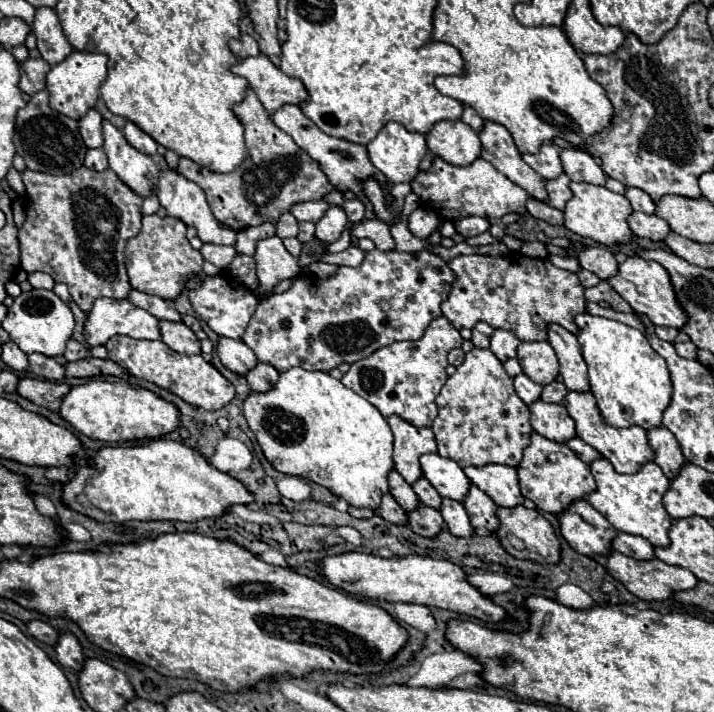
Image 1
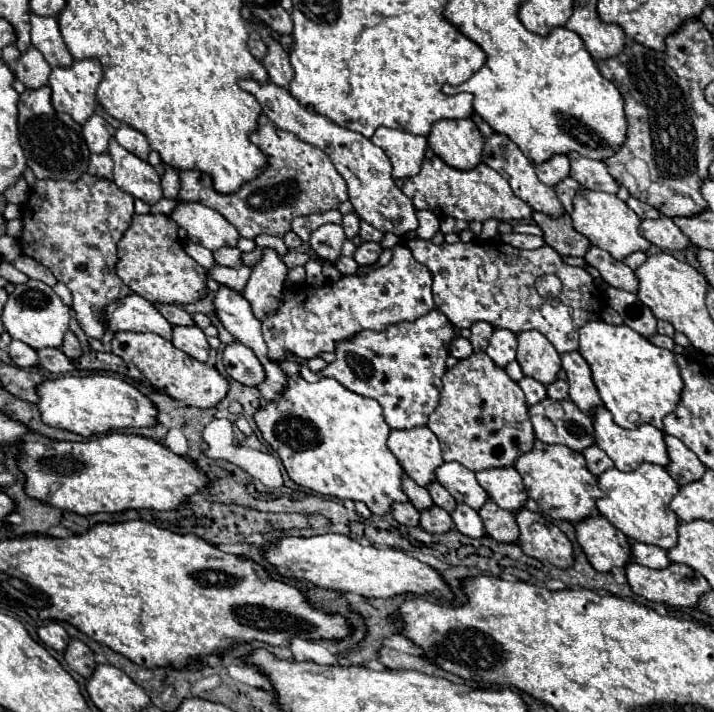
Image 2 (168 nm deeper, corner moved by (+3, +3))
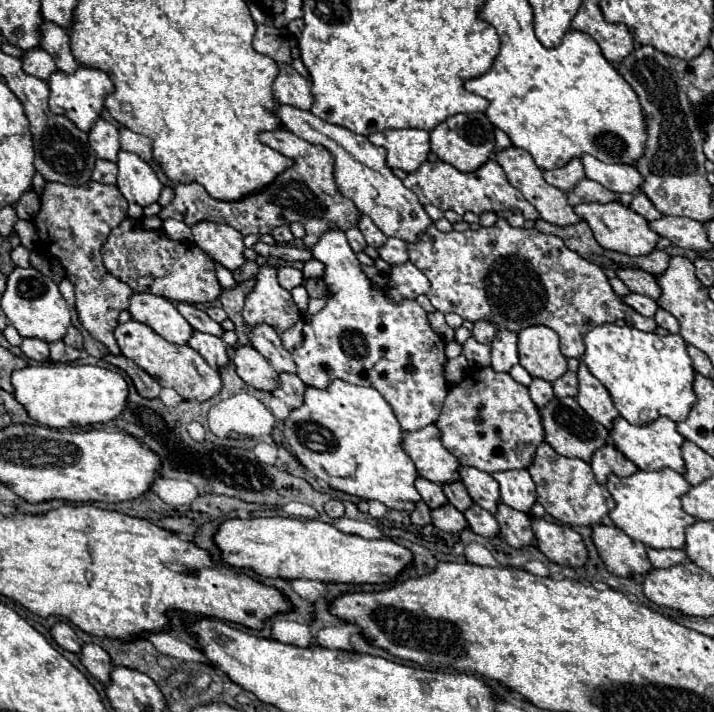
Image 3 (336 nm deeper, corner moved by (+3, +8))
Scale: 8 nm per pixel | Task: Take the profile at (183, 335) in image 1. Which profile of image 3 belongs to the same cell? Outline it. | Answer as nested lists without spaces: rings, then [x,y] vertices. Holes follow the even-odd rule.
[[[193,332],[193,336],[189,338],[187,344],[193,350],[197,350],[209,362],[211,368],[217,368],[219,370],[219,368],[227,366],[227,362],[229,362],[227,352],[225,352],[225,344],[217,336],[203,334],[203,332]]]

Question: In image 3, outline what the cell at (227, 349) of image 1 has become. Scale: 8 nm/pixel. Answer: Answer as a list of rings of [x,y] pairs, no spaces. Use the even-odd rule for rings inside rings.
[[[237,346],[233,364],[235,364],[239,378],[257,390],[271,392],[279,384],[277,372],[253,346]]]

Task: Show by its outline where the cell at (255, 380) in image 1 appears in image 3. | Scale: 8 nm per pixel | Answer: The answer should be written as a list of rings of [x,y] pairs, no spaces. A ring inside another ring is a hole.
[[[281,372],[279,374],[279,386],[271,392],[275,398],[283,400],[289,408],[299,408],[303,402],[303,388],[305,384],[299,380],[299,376],[291,372]]]

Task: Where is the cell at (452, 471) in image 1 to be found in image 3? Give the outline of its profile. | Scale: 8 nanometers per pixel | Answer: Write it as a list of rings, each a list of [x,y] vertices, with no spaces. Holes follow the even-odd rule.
[[[461,466],[457,472],[473,502],[493,514],[499,504],[499,484],[491,478],[491,474],[471,466]]]

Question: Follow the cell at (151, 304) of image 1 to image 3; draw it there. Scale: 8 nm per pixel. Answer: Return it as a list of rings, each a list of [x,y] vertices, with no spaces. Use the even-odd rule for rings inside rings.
[[[179,302],[175,304],[175,308],[179,310],[179,314],[199,332],[207,332],[207,334],[213,334],[213,336],[221,336],[223,334],[223,328],[211,320],[203,310],[195,308],[193,304],[185,304],[185,302]]]

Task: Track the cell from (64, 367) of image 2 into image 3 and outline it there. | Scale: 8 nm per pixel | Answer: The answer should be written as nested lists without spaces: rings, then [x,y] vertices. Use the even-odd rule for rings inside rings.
[[[61,340],[51,342],[49,350],[51,350],[51,362],[75,362],[81,356],[81,352],[77,348],[71,348]]]

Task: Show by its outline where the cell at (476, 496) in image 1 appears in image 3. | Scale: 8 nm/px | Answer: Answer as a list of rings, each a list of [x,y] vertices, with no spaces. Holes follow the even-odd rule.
[[[499,502],[497,512],[495,512],[495,520],[499,522],[499,536],[513,548],[521,548],[531,544],[533,532],[531,532],[531,516],[519,510],[513,510],[509,506],[505,506],[503,502]]]

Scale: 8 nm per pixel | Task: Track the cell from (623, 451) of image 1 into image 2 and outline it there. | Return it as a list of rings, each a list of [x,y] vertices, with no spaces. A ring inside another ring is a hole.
[[[597,407],[595,415],[595,439],[597,445],[611,457],[611,461],[615,463],[615,467],[619,471],[635,471],[639,469],[641,463],[655,463],[661,467],[667,467],[671,463],[669,455],[667,455],[667,445],[665,445],[665,433],[653,425],[641,425],[637,429],[623,429],[619,425],[615,425],[611,413],[605,407]]]

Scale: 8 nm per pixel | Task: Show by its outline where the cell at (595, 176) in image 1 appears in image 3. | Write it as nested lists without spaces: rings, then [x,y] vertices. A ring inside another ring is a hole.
[[[589,154],[581,156],[583,168],[585,168],[585,176],[589,180],[599,182],[601,186],[605,186],[607,190],[615,192],[615,194],[623,194],[623,192],[635,192],[639,190],[643,178],[641,174],[627,164],[605,164]]]

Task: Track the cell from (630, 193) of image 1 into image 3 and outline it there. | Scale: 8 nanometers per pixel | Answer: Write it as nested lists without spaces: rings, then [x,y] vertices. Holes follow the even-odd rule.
[[[637,192],[635,194],[635,198],[633,198],[633,202],[631,202],[631,208],[637,212],[637,214],[641,214],[645,220],[659,220],[661,218],[661,214],[655,210],[655,206],[651,204],[651,200],[643,194],[643,192]]]

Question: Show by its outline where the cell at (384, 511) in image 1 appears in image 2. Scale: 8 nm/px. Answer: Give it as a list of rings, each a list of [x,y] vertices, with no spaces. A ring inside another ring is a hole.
[[[395,503],[391,513],[393,513],[395,521],[399,521],[399,523],[403,523],[407,527],[417,527],[419,525],[421,513],[411,503]]]

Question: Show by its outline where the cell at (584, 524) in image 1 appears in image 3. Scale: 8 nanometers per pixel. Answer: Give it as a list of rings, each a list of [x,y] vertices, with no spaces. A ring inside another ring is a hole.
[[[595,524],[591,540],[605,562],[605,568],[617,576],[647,574],[651,564],[647,560],[647,546],[627,536],[615,524]]]

